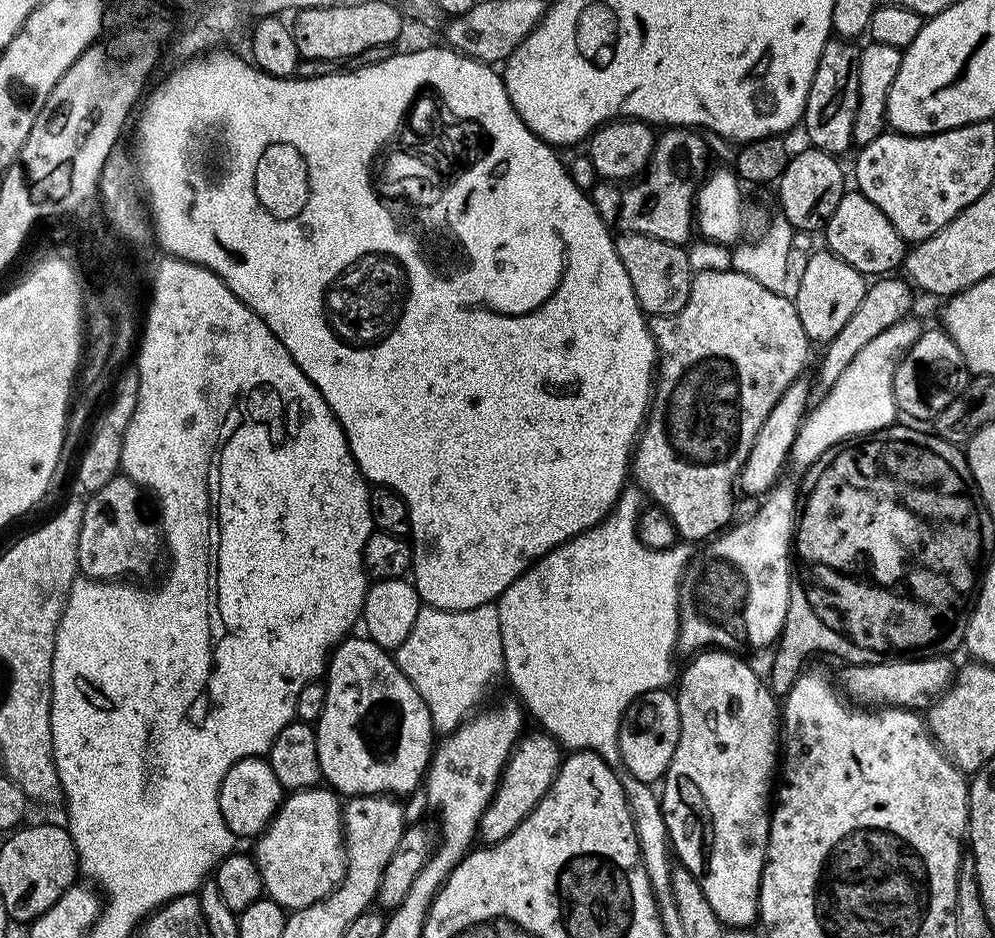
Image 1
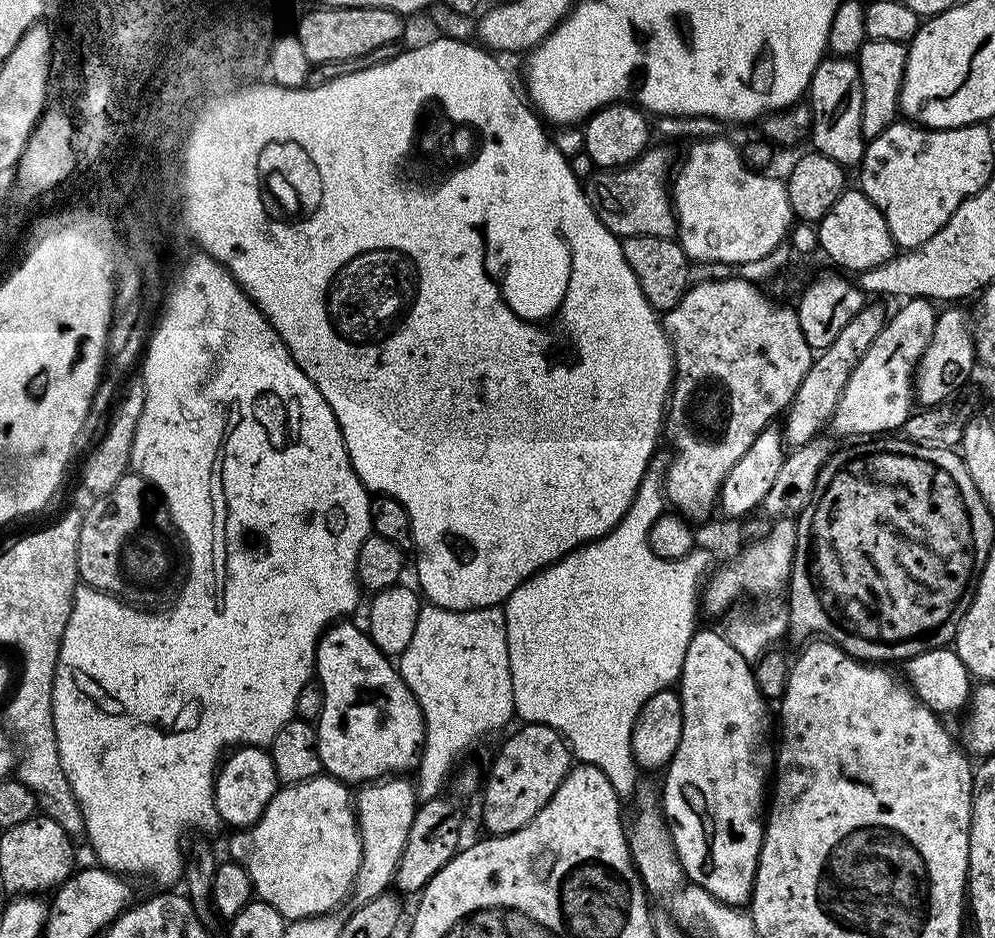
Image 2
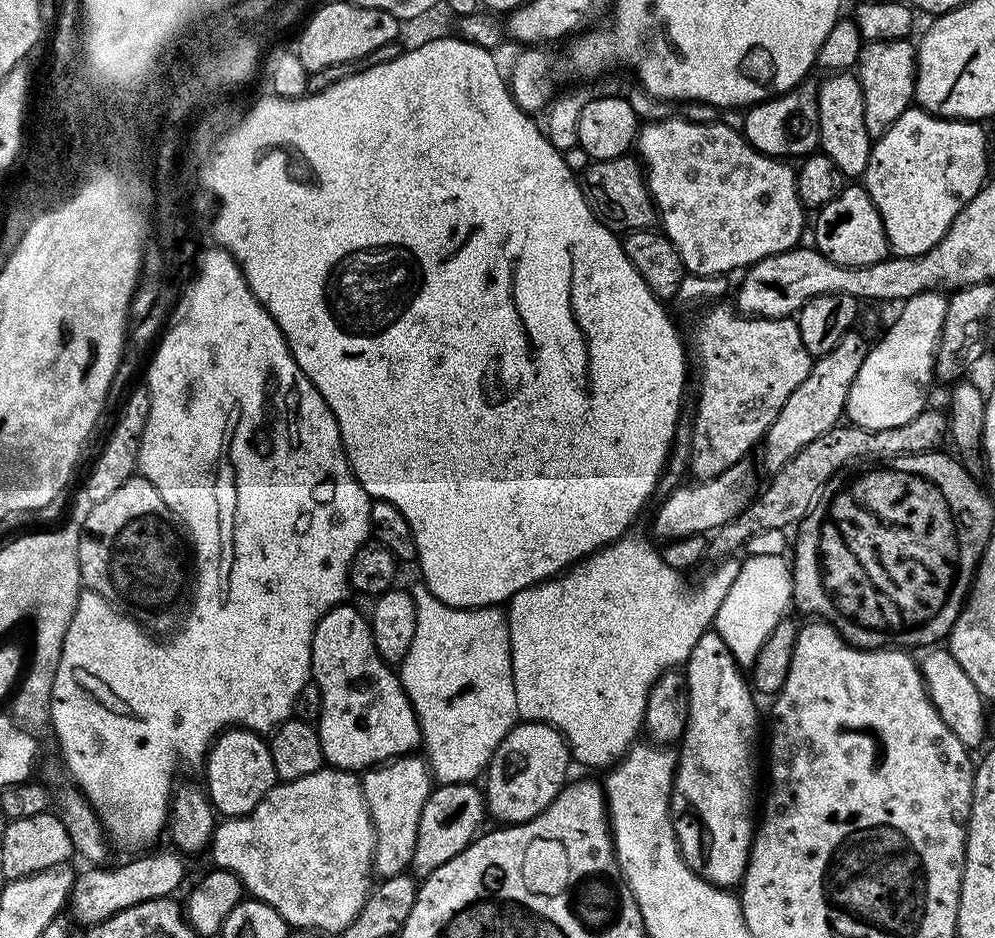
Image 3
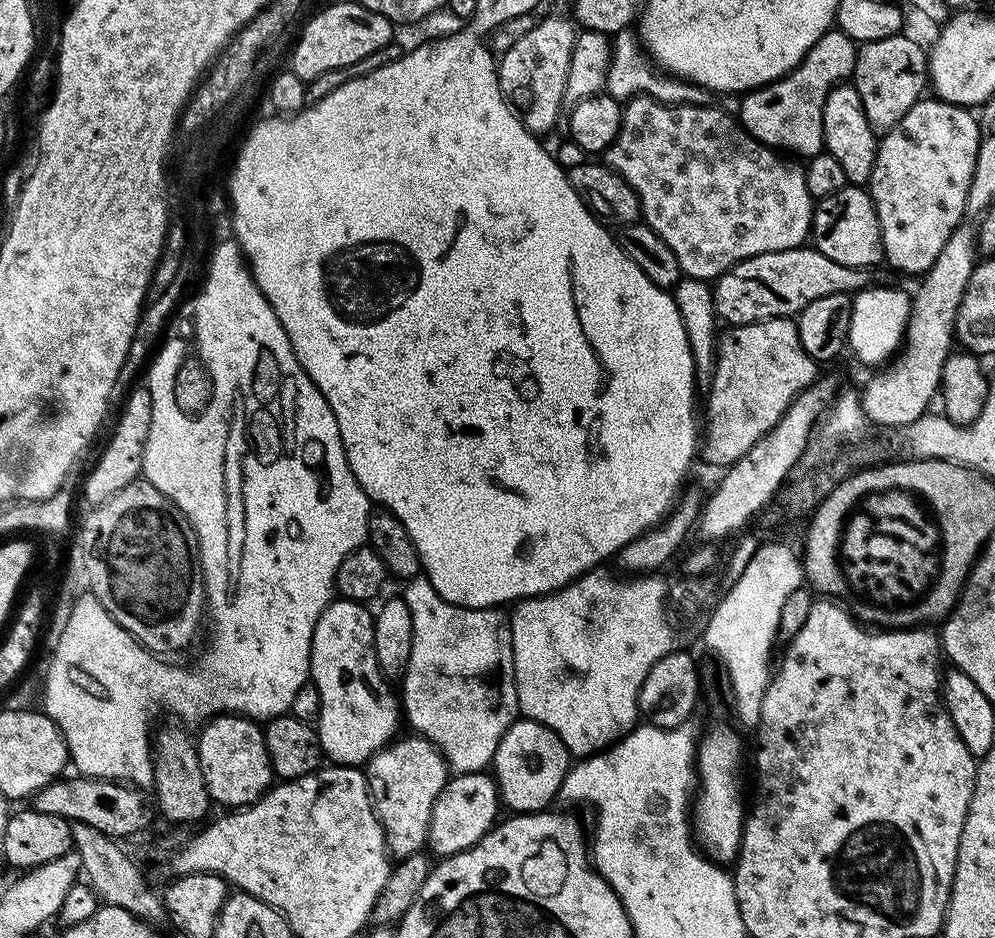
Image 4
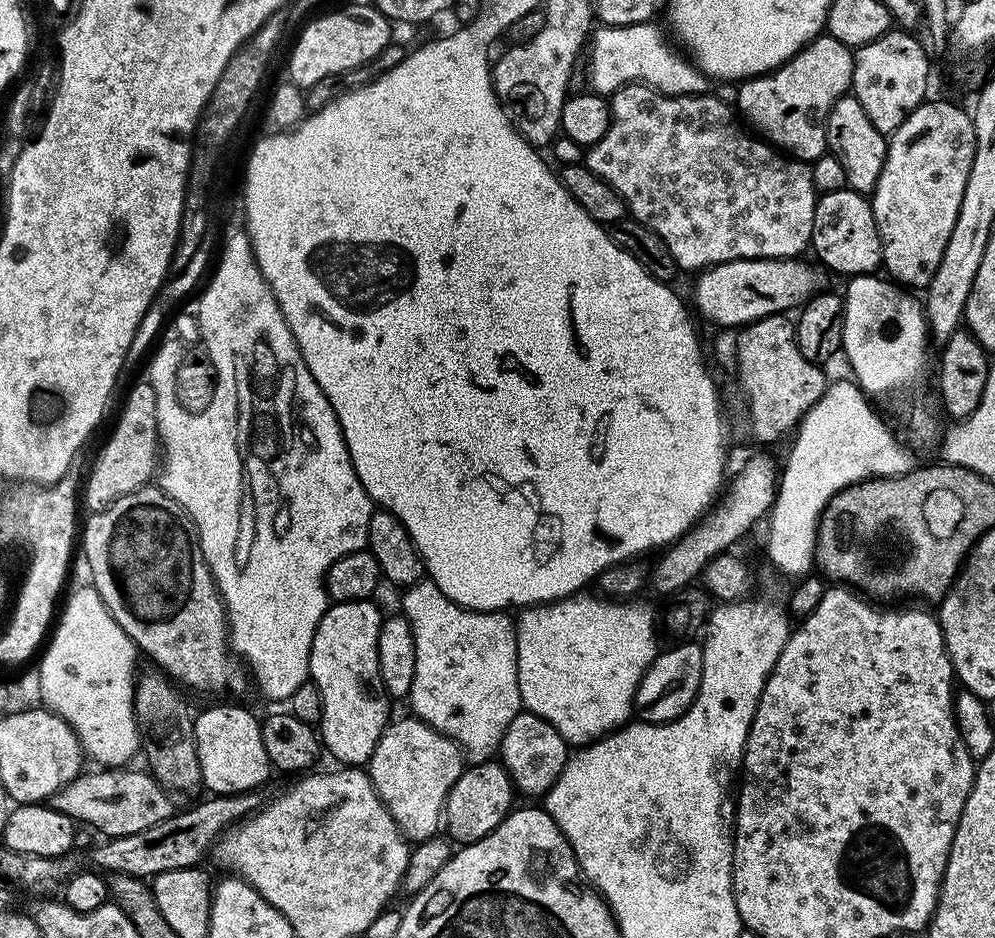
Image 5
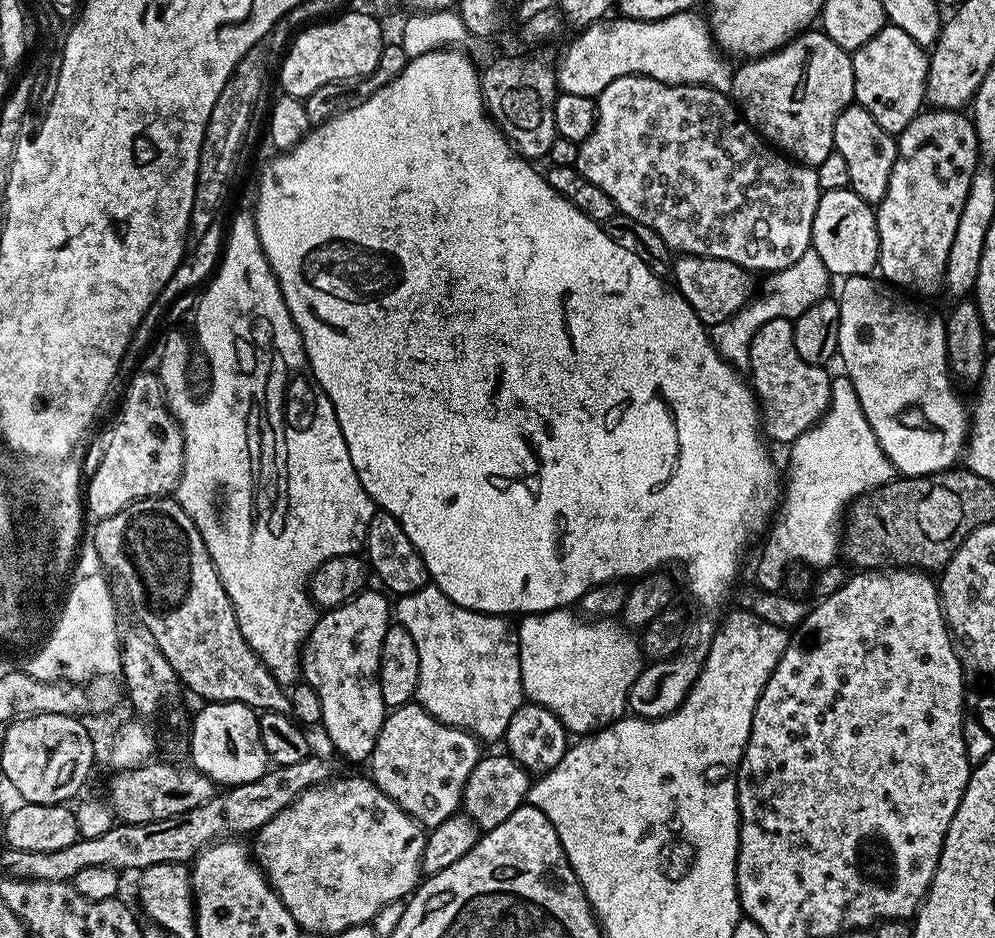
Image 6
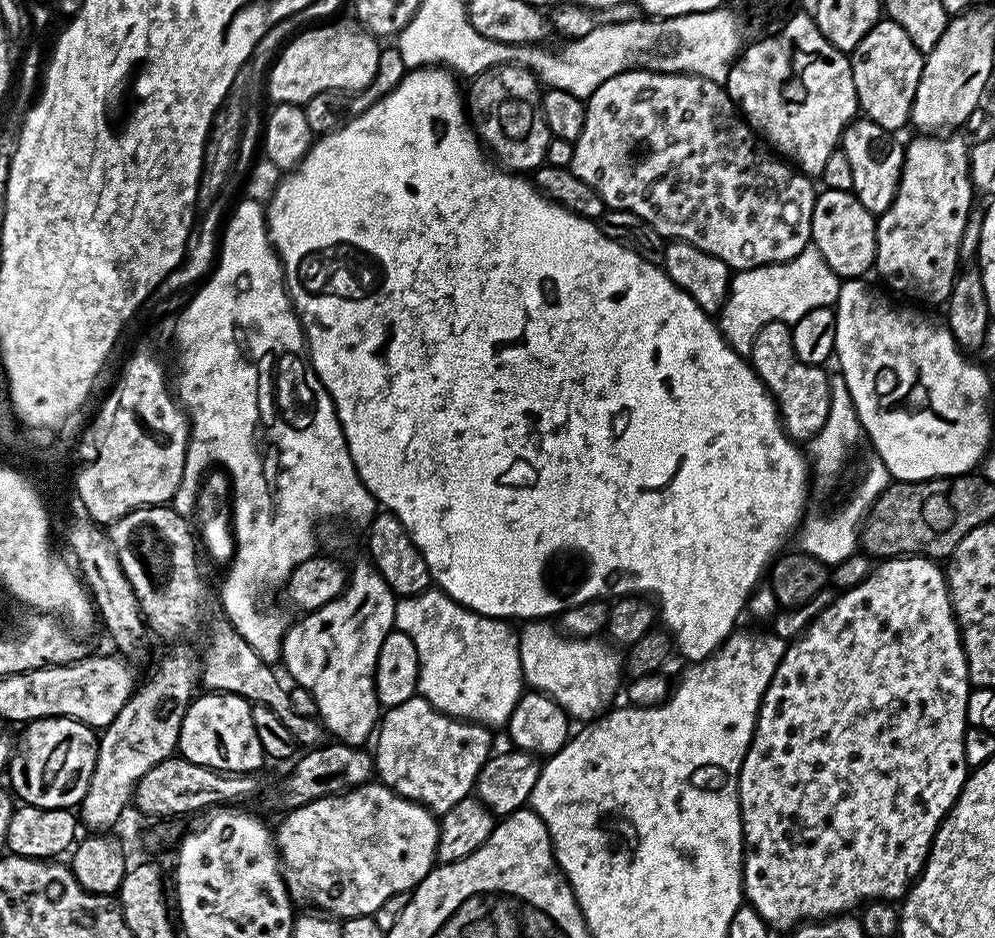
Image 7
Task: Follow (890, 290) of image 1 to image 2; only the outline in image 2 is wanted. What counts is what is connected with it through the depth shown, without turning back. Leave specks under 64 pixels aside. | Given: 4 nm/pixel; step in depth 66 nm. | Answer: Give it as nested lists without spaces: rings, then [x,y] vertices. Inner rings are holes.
[[[865,303],[864,308],[858,310],[858,314],[850,318],[850,322],[846,322],[846,327],[838,333],[838,338],[834,338],[830,346],[819,349],[813,355],[810,370],[806,370],[806,378],[802,378],[802,386],[798,386],[794,398],[782,416],[784,442],[789,449],[817,439],[821,435],[820,430],[829,425],[846,390],[846,382],[850,382],[850,374],[854,374],[854,366],[862,362],[866,350],[874,346],[874,338],[878,338],[878,334],[884,328],[886,312],[876,304],[879,303]]]

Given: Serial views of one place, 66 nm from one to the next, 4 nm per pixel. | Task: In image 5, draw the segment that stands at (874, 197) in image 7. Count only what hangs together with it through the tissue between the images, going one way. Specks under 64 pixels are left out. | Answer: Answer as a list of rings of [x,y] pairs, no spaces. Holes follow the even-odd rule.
[[[845,94],[834,102],[828,115],[826,126],[828,135],[828,152],[842,162],[842,170],[846,170],[846,185],[851,191],[861,194],[870,194],[875,190],[878,176],[882,174],[882,166],[886,162],[888,140],[885,133],[879,132],[866,118],[866,110],[862,110],[862,102],[851,94]]]

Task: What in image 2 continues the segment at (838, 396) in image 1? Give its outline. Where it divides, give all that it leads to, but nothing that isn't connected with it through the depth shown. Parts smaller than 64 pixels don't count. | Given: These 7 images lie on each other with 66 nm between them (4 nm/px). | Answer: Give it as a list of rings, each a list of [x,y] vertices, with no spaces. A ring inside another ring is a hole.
[[[904,300],[896,313],[889,315],[884,321],[884,328],[874,338],[874,346],[866,350],[862,362],[854,366],[854,374],[850,374],[850,382],[846,382],[846,390],[832,415],[830,428],[840,436],[848,438],[872,438],[877,434],[892,434],[895,430],[903,429],[904,423],[914,408],[914,369],[920,363],[922,354],[930,342],[936,329],[938,308],[930,300]]]

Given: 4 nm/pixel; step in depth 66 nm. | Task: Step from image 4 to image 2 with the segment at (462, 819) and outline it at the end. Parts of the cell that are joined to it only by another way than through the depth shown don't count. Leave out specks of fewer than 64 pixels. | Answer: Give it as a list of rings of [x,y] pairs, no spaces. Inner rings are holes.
[[[445,798],[423,801],[414,814],[414,822],[410,822],[410,830],[406,834],[406,847],[402,850],[402,858],[398,862],[398,870],[394,881],[397,893],[423,892],[425,886],[450,862],[461,847],[460,812]]]

